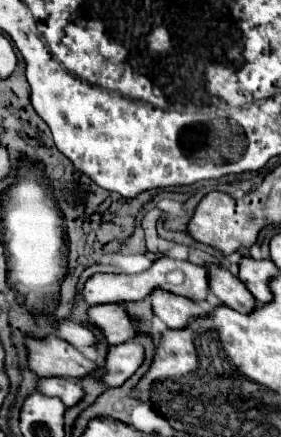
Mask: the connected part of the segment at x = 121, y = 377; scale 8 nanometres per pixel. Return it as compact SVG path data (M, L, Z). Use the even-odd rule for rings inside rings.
M133 340L119 346L111 346L107 354L103 380L107 382L107 386L123 386L137 372L143 360L145 348Z

